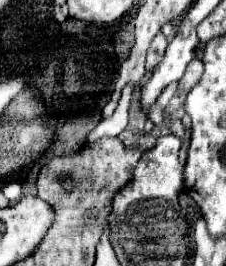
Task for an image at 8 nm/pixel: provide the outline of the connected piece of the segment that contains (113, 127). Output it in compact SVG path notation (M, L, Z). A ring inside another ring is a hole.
M132 90L122 92L122 98L120 98L118 108L114 110L114 114L110 118L100 120L98 126L87 135L86 148L89 148L98 138L120 134L128 126L128 110L130 110L130 100L132 100L130 96L132 96Z

